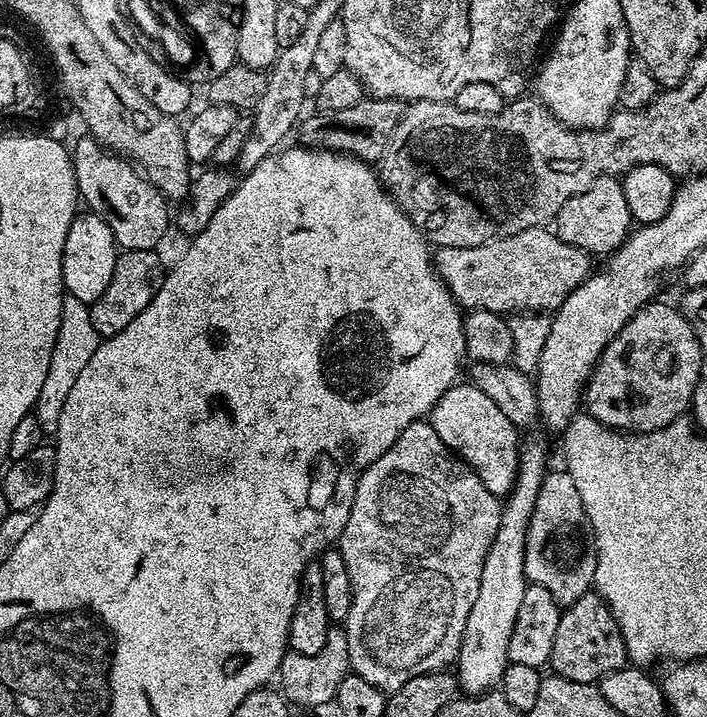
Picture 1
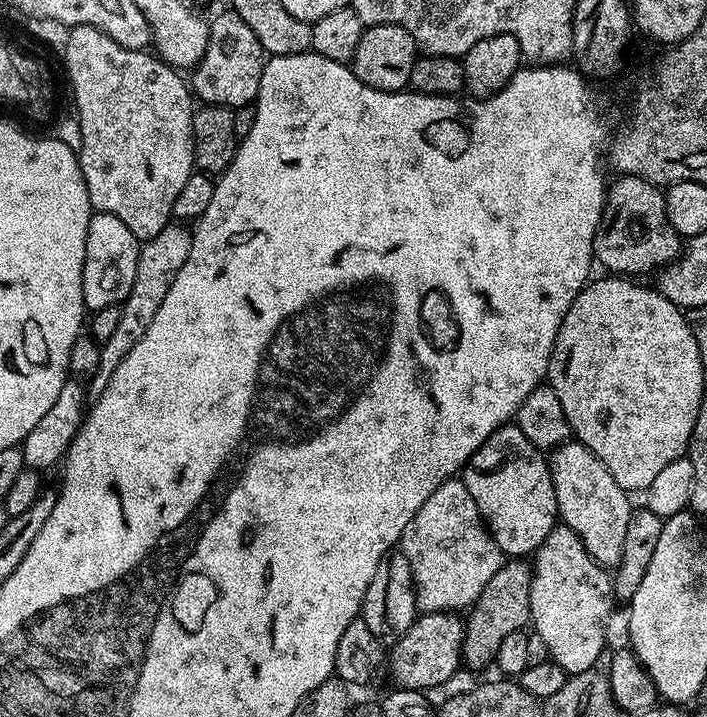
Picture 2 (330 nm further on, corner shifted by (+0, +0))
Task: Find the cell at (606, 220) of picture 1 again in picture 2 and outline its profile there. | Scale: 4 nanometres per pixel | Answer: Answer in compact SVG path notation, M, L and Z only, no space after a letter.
M623 174L617 175L615 177L616 181L611 181L608 187L608 197L604 203L604 213L600 219L600 229L596 231L596 237L594 238L594 246L592 247L592 254L597 265L600 264L612 274L623 274L628 278L640 278L643 272L655 273L657 270L664 268L667 264L673 264L675 260L679 260L682 255L682 238L674 230L674 226L670 226L670 218L666 218L666 202L664 201L664 192L661 191L657 185L651 184L648 180L643 180L641 176L626 176Z

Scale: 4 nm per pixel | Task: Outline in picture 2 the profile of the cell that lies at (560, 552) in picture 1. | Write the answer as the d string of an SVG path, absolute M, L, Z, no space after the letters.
M562 522L557 523L546 534L546 538L536 547L531 557L532 581L530 582L530 624L535 635L546 642L548 659L562 666L565 674L575 674L582 670L590 670L598 658L605 655L604 639L608 636L608 615L614 605L612 576L582 546L582 538L574 534Z

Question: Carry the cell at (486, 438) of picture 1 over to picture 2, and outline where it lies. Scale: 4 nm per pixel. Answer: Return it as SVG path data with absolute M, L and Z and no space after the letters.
M509 422L494 430L482 446L468 459L462 469L462 479L466 490L470 490L470 498L474 498L474 506L478 506L478 514L484 519L484 527L494 538L494 542L504 551L508 558L528 558L535 553L536 547L546 538L551 528L558 523L556 499L554 498L554 482L548 470L545 453L522 434L515 423Z

